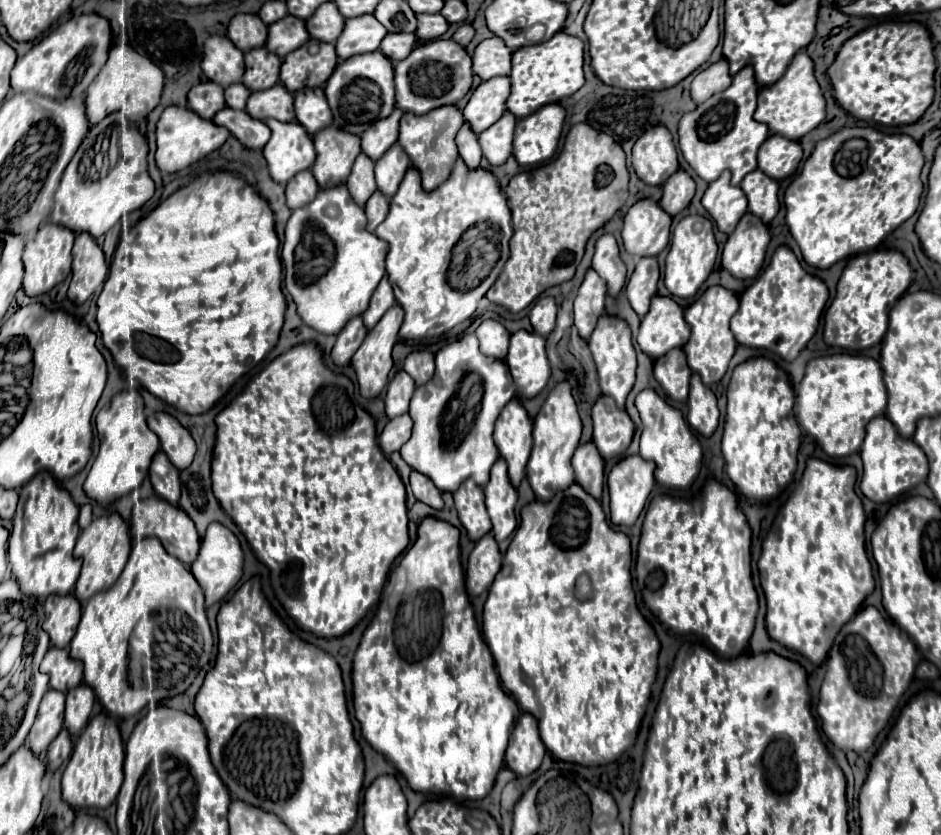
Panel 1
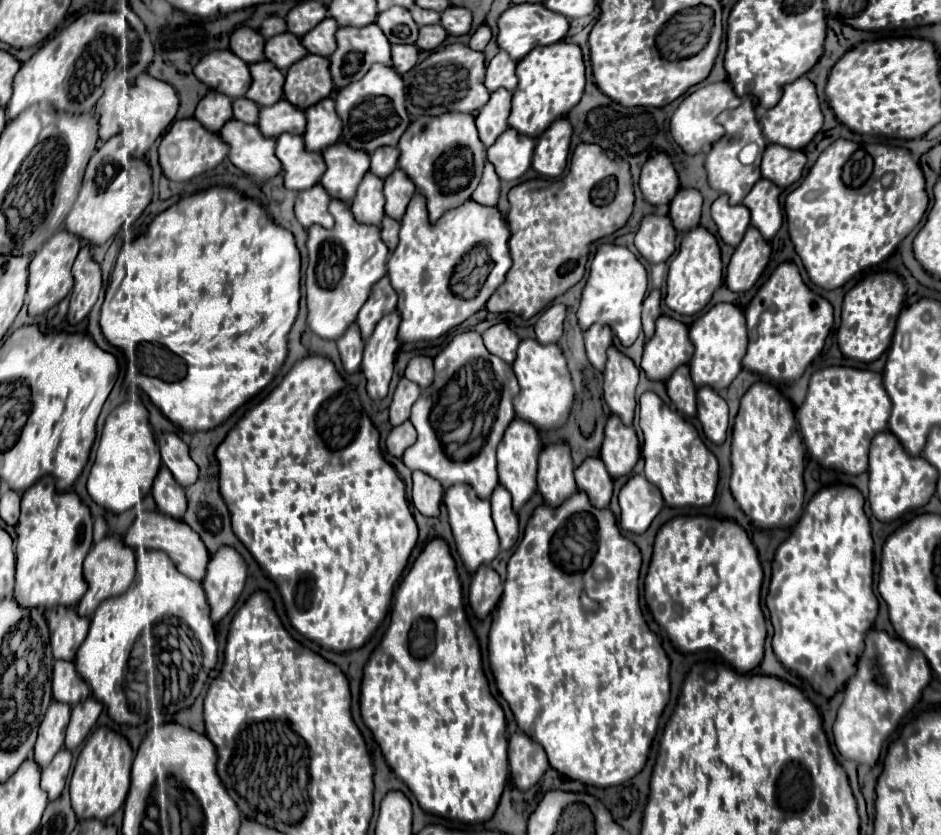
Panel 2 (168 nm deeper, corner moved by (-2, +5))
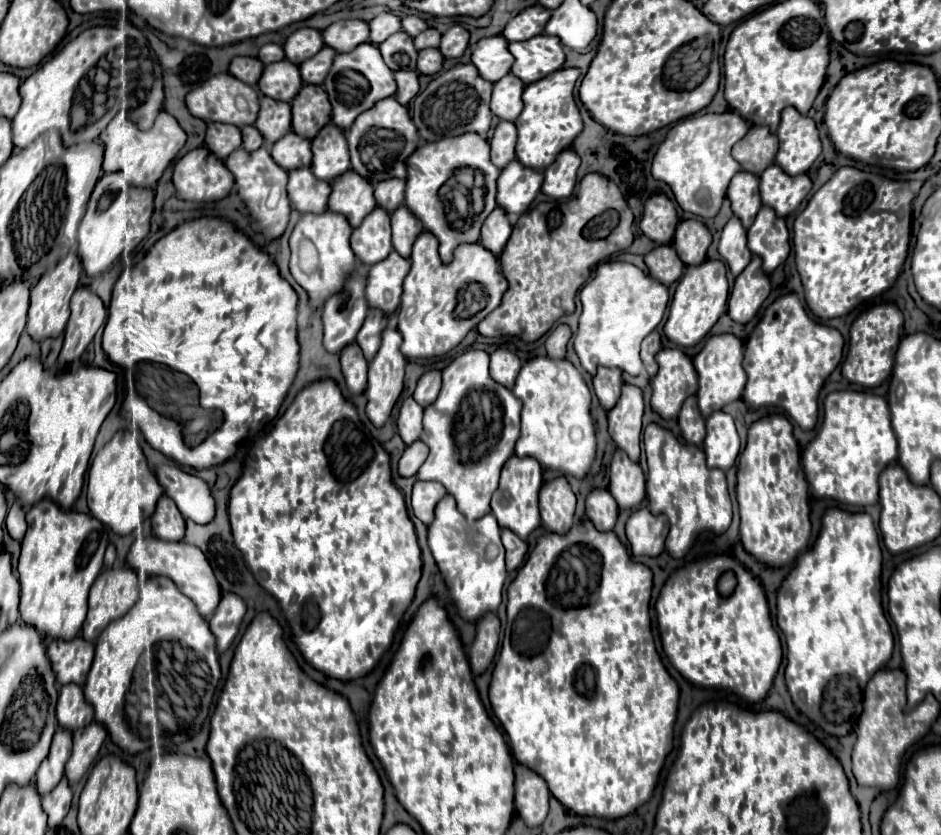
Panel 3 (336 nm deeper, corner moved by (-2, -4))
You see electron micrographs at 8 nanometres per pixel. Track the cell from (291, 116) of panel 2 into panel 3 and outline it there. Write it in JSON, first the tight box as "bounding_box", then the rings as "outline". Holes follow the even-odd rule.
{"bounding_box":[270,131,312,171],"outline":[[[288,131],[278,141],[274,141],[272,147],[270,147],[270,155],[286,171],[302,167],[302,165],[308,167],[310,161],[312,161],[310,141],[296,135],[294,131]]]}

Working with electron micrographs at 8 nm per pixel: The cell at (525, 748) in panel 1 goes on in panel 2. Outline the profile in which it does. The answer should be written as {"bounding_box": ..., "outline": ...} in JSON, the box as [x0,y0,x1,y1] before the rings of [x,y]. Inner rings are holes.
{"bounding_box":[508,732,548,790],"outline":[[[522,732],[512,734],[508,744],[508,760],[510,780],[518,790],[528,790],[536,786],[548,770],[548,758],[544,756],[544,748],[540,748],[540,744],[536,744]]]}

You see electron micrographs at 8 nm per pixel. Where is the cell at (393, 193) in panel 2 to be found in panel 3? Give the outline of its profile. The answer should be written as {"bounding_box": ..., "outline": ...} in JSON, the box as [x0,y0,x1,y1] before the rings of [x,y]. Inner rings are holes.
{"bounding_box":[392,205,424,257],"outline":[[[400,205],[392,211],[392,245],[402,257],[410,257],[412,241],[416,239],[416,233],[424,229],[420,219],[406,207]]]}

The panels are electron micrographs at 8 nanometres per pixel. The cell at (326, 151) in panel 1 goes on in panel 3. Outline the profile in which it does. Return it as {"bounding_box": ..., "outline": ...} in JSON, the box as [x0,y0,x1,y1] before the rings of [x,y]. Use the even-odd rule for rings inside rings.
{"bounding_box":[328,169,376,227],"outline":[[[352,169],[336,177],[330,185],[332,193],[328,199],[328,209],[344,215],[352,227],[360,225],[360,221],[376,207],[370,181],[364,181],[364,177]]]}

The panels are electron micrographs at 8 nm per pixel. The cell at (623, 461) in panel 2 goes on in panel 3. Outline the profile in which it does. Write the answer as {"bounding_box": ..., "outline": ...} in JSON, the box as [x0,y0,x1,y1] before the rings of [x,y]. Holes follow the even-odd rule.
{"bounding_box":[608,449,646,509],"outline":[[[616,449],[610,463],[608,491],[620,509],[636,509],[646,495],[644,471],[622,449]]]}

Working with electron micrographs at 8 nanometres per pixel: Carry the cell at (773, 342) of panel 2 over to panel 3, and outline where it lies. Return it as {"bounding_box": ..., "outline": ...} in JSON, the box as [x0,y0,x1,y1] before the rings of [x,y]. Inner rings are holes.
{"bounding_box":[742,293,844,429],"outline":[[[786,293],[766,307],[762,319],[746,341],[742,367],[748,375],[744,401],[750,407],[776,405],[802,429],[812,429],[818,419],[818,391],[842,357],[844,339],[838,329],[814,321],[796,293]]]}

